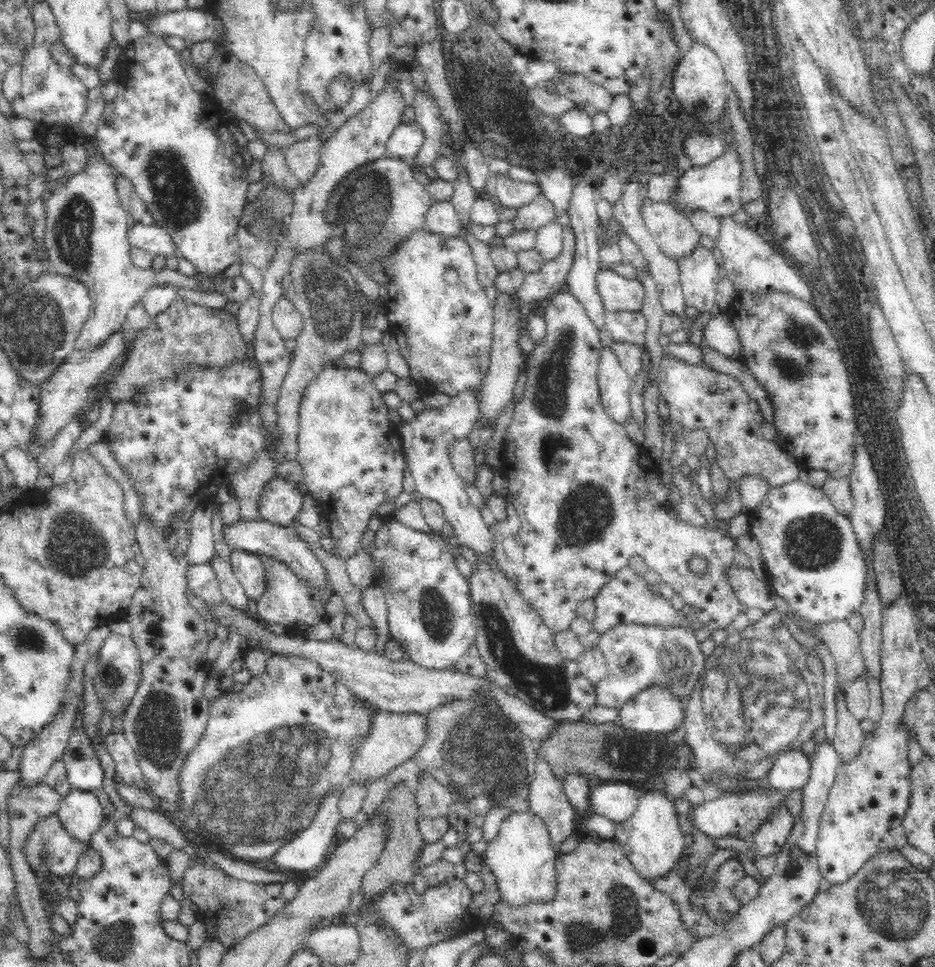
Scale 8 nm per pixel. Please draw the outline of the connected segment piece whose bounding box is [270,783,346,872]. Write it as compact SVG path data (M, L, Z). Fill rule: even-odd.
M341 783L330 790L326 790L324 794L318 796L316 800L316 812L311 823L300 834L291 836L286 844L278 847L278 850L270 856L270 864L274 868L284 868L292 872L296 871L314 871L319 869L324 863L326 856L331 851L330 840L335 836L335 826L338 824L338 813L336 813L336 806L344 792L346 784Z

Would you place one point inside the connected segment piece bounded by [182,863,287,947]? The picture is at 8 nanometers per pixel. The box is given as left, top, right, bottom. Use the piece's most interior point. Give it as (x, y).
(230, 910)

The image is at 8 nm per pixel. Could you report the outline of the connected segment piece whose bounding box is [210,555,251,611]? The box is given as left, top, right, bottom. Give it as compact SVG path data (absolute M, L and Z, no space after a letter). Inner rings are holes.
M217 555L213 561L210 561L214 567L219 587L221 588L222 600L226 601L235 609L244 611L248 610L250 599L245 593L244 587L240 581L235 577L231 565L220 559Z

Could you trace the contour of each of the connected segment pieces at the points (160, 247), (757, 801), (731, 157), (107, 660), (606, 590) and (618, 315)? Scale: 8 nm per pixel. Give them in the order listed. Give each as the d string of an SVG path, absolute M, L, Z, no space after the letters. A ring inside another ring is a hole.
M135 222L134 226L126 228L126 238L131 248L145 250L152 255L168 255L176 254L174 241L166 231L156 224L144 225Z
M772 788L766 791L756 791L745 795L728 795L721 794L714 800L705 800L698 805L690 806L690 822L700 833L707 834L711 838L721 838L725 836L740 836L740 834L748 834L752 832L752 828L756 828L774 806L782 804L784 795Z
M726 144L724 154L719 159L701 167L692 166L680 173L675 181L671 181L673 185L670 185L670 194L664 203L673 212L681 216L684 215L688 220L698 211L706 212L720 219L731 217L742 209L740 173L741 165L735 152L735 146L734 144Z
M111 632L96 652L96 668L98 668L98 674L92 678L92 684L102 705L102 712L106 712L112 718L120 718L125 714L142 682L140 657L131 637Z
M629 565L620 568L595 598L595 619L592 621L596 632L604 634L617 624L674 624L685 626L688 621L682 612L676 611L670 601L650 591L644 575L637 574Z
M608 311L605 319L605 329L615 343L630 343L643 347L647 322L641 311Z

